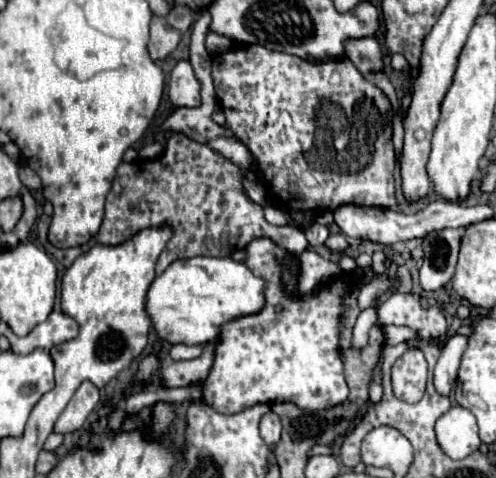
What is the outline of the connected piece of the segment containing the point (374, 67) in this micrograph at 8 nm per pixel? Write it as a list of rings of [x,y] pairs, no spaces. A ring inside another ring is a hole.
[[[374,37],[352,39],[352,43],[346,43],[346,55],[360,73],[378,73],[384,69],[382,47]]]

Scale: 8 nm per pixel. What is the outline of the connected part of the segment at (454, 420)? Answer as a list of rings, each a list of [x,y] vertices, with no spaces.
[[[454,405],[450,407],[448,413],[444,413],[438,421],[436,421],[436,435],[438,435],[438,443],[442,447],[442,451],[452,457],[452,459],[464,459],[466,455],[474,453],[478,447],[480,447],[480,437],[478,437],[478,425],[476,425],[476,417],[460,407],[460,405]]]

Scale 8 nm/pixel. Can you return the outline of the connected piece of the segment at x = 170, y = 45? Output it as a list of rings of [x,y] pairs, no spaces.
[[[154,15],[150,23],[150,45],[148,45],[150,57],[154,61],[160,61],[168,57],[176,47],[178,47],[178,31],[172,29],[164,17]]]

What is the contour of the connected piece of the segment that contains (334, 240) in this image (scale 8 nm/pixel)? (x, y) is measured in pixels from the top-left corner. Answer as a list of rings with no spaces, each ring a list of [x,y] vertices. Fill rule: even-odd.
[[[336,233],[336,235],[330,235],[330,237],[328,237],[326,247],[332,249],[332,251],[340,251],[340,253],[342,253],[342,251],[348,249],[348,241],[346,241],[346,237],[344,237],[342,233]]]

